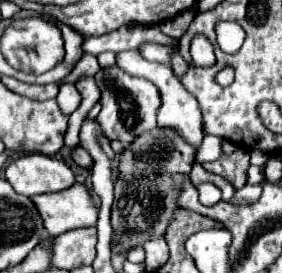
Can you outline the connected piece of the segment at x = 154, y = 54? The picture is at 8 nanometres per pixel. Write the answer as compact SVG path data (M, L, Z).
M141 45L141 49L137 49L137 51L147 61L157 61L157 63L169 63L171 61L171 49L167 49L165 45Z

